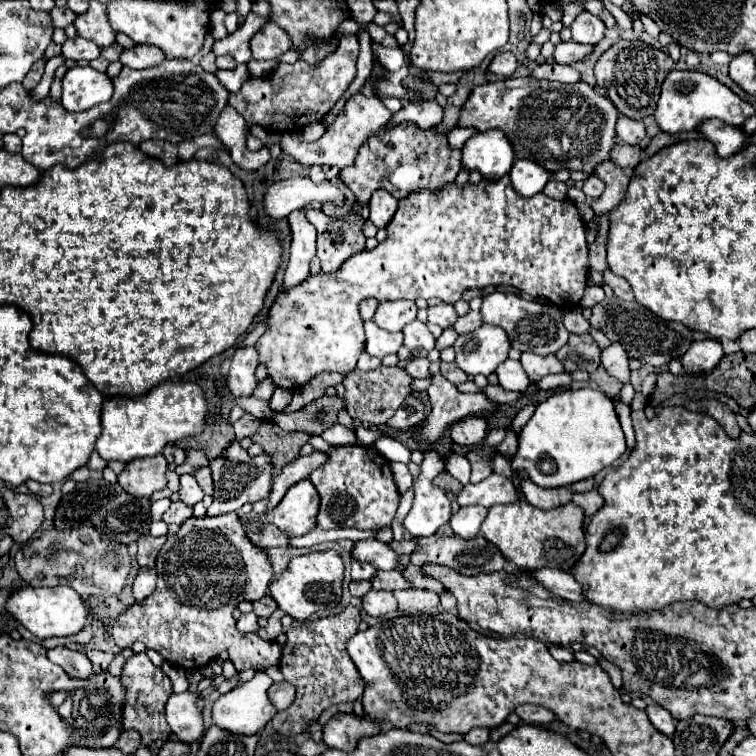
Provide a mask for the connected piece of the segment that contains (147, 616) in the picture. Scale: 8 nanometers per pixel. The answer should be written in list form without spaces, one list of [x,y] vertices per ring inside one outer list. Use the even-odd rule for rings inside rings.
[[[237,512],[189,518],[171,530],[159,550],[155,570],[157,590],[147,600],[129,606],[111,630],[119,648],[127,648],[139,640],[183,670],[207,666],[221,652],[229,654],[237,672],[249,668],[265,670],[279,664],[281,644],[267,642],[257,634],[245,636],[235,628],[233,610],[237,604],[263,598],[273,580],[267,552],[249,542]]]

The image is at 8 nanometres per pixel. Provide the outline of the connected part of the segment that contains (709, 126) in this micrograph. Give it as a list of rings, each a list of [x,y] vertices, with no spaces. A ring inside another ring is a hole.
[[[705,120],[701,126],[697,126],[697,132],[703,134],[713,146],[719,156],[729,156],[741,150],[747,144],[747,134],[729,124],[721,124],[719,120]]]

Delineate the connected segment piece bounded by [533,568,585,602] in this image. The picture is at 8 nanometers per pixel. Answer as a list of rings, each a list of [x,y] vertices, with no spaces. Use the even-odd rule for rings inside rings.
[[[543,568],[543,570],[533,572],[533,576],[537,576],[537,580],[541,580],[541,584],[545,584],[545,588],[549,588],[551,592],[557,592],[557,596],[561,596],[569,602],[583,602],[585,600],[583,586],[567,572]]]

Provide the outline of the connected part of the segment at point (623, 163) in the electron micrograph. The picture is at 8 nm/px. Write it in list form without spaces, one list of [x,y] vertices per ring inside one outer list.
[[[617,144],[611,152],[611,160],[621,166],[623,170],[633,170],[641,162],[641,148],[639,146],[627,146]]]

